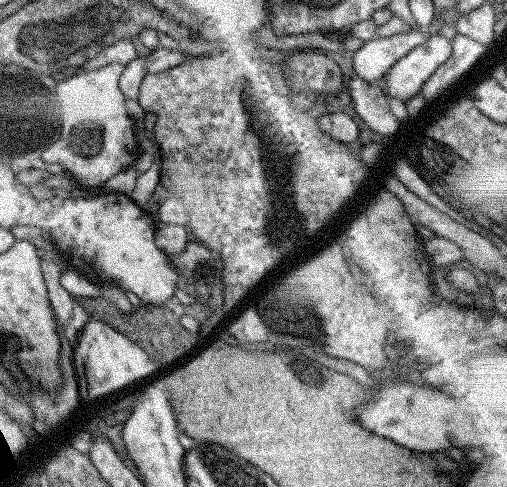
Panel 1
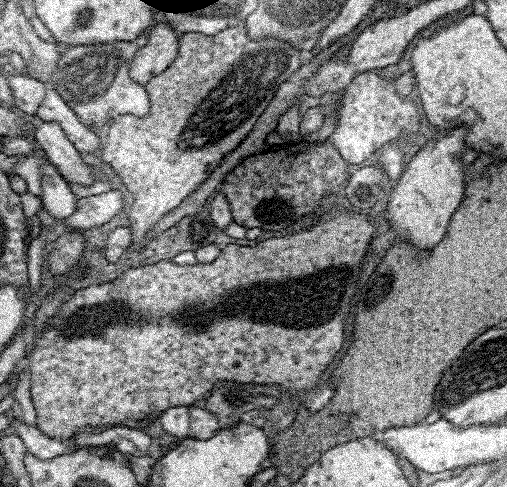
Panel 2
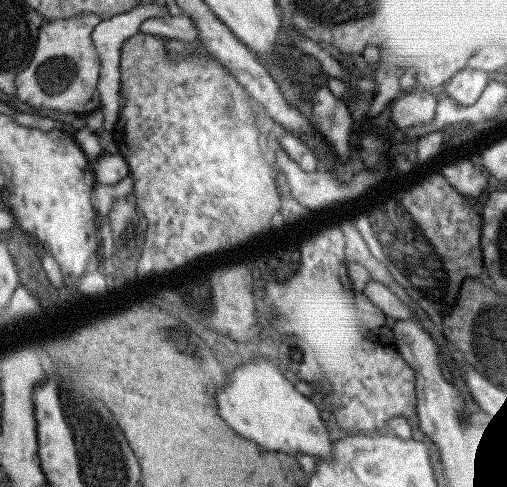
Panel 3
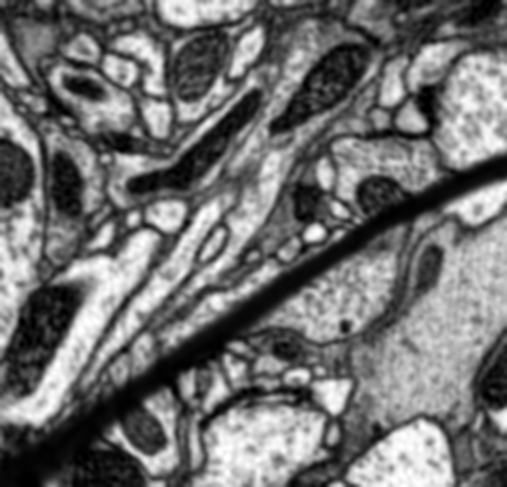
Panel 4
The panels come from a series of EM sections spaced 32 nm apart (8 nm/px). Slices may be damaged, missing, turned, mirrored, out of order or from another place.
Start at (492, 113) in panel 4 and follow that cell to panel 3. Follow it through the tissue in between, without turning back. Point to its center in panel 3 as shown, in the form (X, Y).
(369, 381)

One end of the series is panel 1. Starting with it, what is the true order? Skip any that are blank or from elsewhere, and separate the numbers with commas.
1, 2, 3, 4

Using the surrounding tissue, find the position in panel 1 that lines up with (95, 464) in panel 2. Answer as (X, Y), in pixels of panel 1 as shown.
(120, 136)

